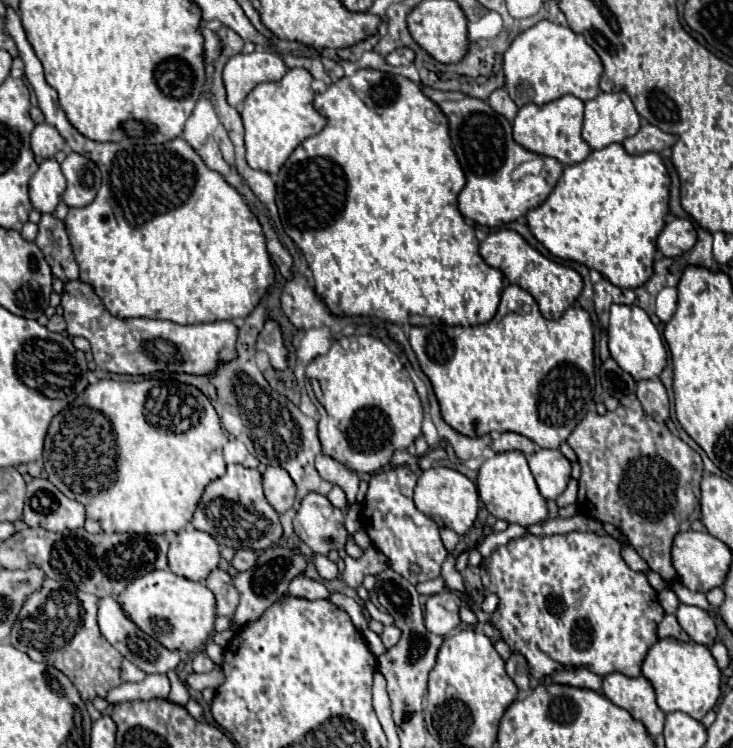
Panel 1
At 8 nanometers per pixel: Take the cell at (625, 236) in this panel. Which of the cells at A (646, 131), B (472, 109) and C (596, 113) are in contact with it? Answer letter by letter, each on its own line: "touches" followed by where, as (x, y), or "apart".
A: touches (639, 153)
B: touches (548, 194)
C: touches (606, 145)

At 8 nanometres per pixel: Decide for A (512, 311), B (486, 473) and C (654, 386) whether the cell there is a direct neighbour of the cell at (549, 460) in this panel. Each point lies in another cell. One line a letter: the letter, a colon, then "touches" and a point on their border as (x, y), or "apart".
A: touches (547, 448)
B: touches (534, 479)
C: apart

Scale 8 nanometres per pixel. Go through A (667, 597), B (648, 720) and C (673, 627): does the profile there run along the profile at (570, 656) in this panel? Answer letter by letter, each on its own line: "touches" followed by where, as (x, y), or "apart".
A: touches (660, 604)
B: touches (622, 673)
C: touches (657, 627)

